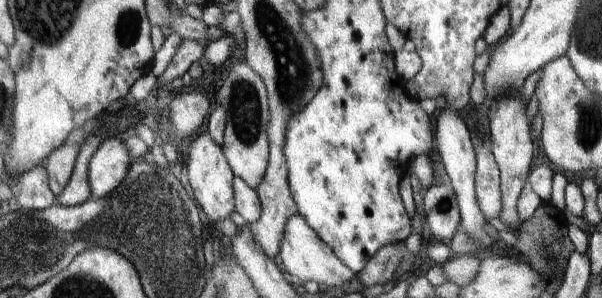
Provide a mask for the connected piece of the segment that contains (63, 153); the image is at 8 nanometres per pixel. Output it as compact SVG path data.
M60 145L53 150L44 160L44 167L47 170L49 187L57 199L66 188L70 180L80 145Z

